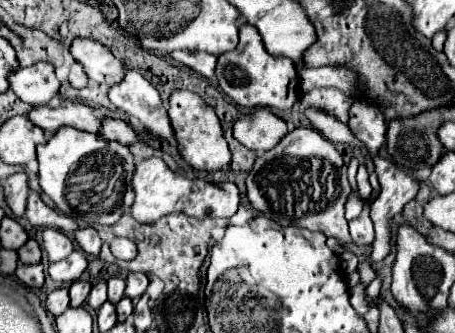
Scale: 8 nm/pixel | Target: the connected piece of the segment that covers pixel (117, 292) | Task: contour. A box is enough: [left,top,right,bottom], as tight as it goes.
[108,276,126,304]

